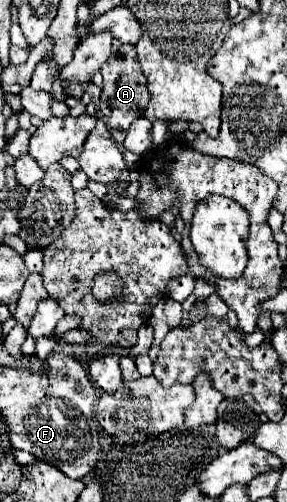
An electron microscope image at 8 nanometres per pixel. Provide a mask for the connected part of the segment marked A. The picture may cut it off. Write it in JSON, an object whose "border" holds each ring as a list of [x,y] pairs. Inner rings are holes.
{"border":[[[120,40],[112,42],[112,54],[110,58],[102,64],[102,76],[104,76],[104,88],[100,96],[100,112],[106,118],[106,126],[116,142],[122,142],[126,136],[128,126],[140,118],[150,102],[150,92],[146,84],[146,76],[140,68],[136,48],[132,44],[122,44]]]}

